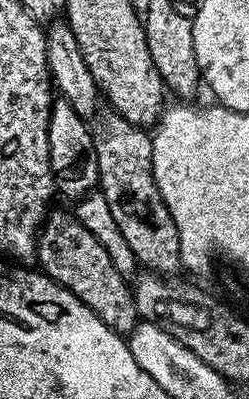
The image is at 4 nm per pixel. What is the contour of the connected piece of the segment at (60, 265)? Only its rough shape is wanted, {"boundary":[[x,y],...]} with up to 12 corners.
{"boundary":[[50,211],[40,271],[113,332],[139,322],[126,273],[72,211]]}

